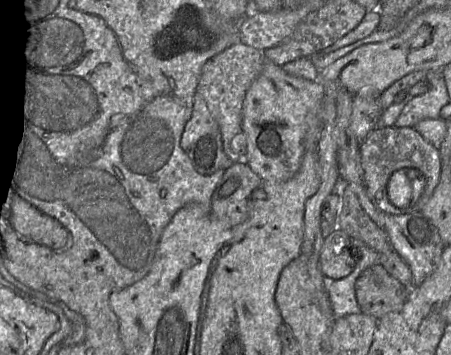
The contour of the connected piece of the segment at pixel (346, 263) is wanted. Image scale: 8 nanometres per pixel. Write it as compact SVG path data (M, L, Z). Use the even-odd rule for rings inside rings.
M338 227L330 232L324 238L319 262L327 278L338 280L348 276L355 266L350 236Z

